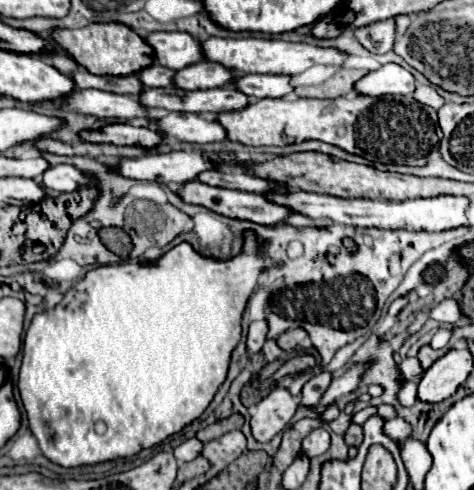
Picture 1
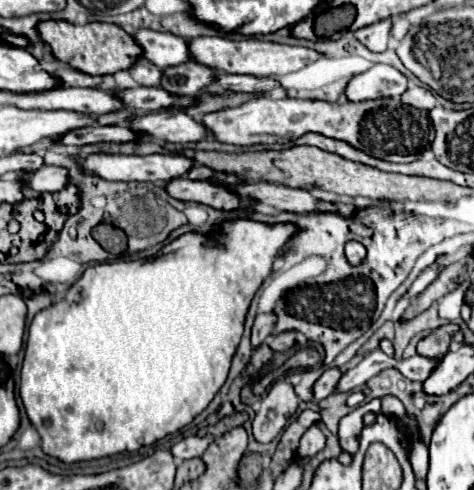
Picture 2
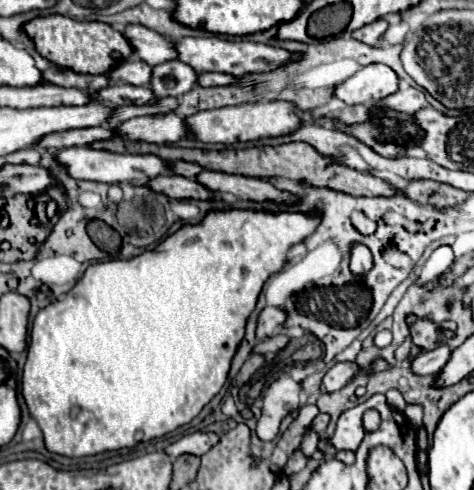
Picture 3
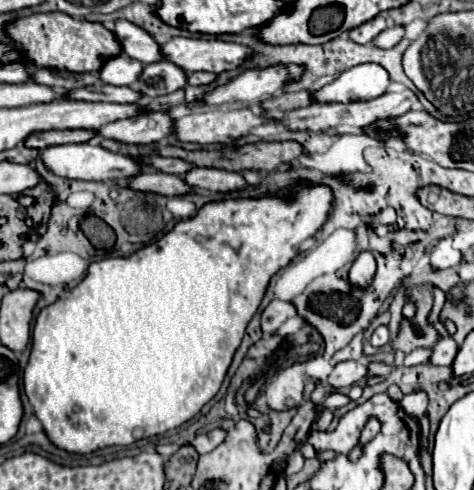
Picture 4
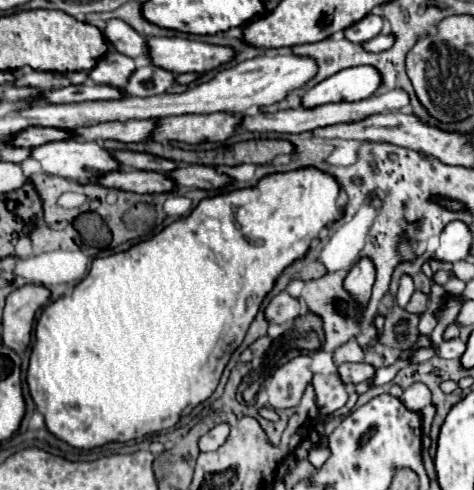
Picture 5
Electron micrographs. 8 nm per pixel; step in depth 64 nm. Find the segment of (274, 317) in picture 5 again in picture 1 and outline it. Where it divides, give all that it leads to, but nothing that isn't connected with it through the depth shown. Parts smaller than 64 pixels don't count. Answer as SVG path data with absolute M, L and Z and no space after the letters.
M258 320L250 324L250 332L248 332L248 350L252 354L260 352L264 340L266 340L266 332L268 332L268 324L266 320Z

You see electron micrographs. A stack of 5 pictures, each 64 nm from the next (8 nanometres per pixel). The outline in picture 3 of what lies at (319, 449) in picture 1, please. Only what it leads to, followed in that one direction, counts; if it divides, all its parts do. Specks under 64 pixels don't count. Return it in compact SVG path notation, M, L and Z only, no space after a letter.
M310 430L310 432L306 432L306 436L304 436L304 440L302 440L302 446L300 446L300 450L302 450L302 454L304 456L312 456L316 450L318 450L318 434L314 432L314 430Z

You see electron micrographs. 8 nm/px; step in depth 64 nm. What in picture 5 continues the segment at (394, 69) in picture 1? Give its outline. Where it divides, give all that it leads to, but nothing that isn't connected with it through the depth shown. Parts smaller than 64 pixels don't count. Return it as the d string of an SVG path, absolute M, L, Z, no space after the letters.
M356 66L336 72L302 94L302 108L316 108L330 102L358 102L380 88L380 74L372 66Z

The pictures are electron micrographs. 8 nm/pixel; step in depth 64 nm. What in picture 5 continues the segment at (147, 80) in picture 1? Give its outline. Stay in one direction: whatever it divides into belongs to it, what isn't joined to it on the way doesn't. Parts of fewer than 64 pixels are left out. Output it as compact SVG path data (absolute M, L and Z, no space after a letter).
M108 50L98 62L96 68L92 68L92 72L88 72L88 78L94 84L108 84L108 86L124 86L128 82L128 76L136 70L136 64L132 58L116 52L116 50Z

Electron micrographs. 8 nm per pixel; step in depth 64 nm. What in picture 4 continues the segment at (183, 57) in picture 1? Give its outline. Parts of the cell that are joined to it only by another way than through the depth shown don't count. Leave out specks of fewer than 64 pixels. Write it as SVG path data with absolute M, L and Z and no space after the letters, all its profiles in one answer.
M116 20L114 24L116 26L112 32L116 40L120 42L124 54L128 54L134 60L140 60L142 64L152 64L152 62L162 60L158 42L148 32L130 24L128 20Z

